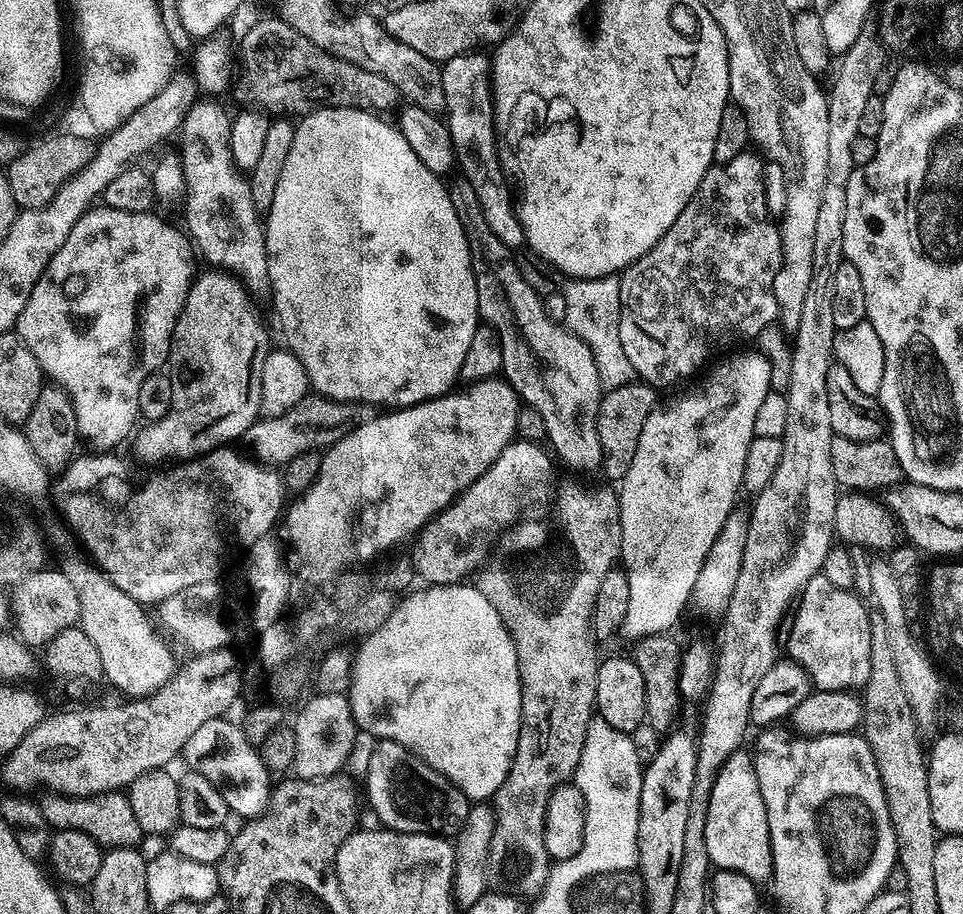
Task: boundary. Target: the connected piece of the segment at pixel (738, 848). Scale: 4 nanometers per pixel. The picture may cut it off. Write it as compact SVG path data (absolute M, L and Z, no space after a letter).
M747 751L734 753L714 782L706 817L706 851L716 868L729 868L757 882L772 879L772 843L766 806L756 777L756 761Z

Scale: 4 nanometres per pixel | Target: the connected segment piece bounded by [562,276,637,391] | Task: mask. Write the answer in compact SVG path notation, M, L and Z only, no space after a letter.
M619 277L602 279L567 279L563 283L566 298L565 327L582 338L594 354L594 364L598 369L599 382L603 391L617 389L618 386L633 383L637 377L635 370L622 347L621 326L621 284Z

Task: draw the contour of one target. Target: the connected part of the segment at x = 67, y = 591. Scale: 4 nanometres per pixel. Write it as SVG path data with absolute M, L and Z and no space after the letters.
M48 571L31 572L11 589L10 620L13 625L16 623L15 635L32 650L43 649L50 638L54 638L54 634L77 627L80 618L78 594L75 593L74 586L70 586L70 580L66 578L64 571Z

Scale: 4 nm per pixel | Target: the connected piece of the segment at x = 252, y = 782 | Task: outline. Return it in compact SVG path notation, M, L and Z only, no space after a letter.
M228 718L202 722L202 726L190 734L182 751L182 760L188 763L191 771L202 774L202 778L219 787L229 813L236 815L237 812L243 818L253 818L268 806L270 773L262 762L257 745L248 741L239 723L231 724Z

